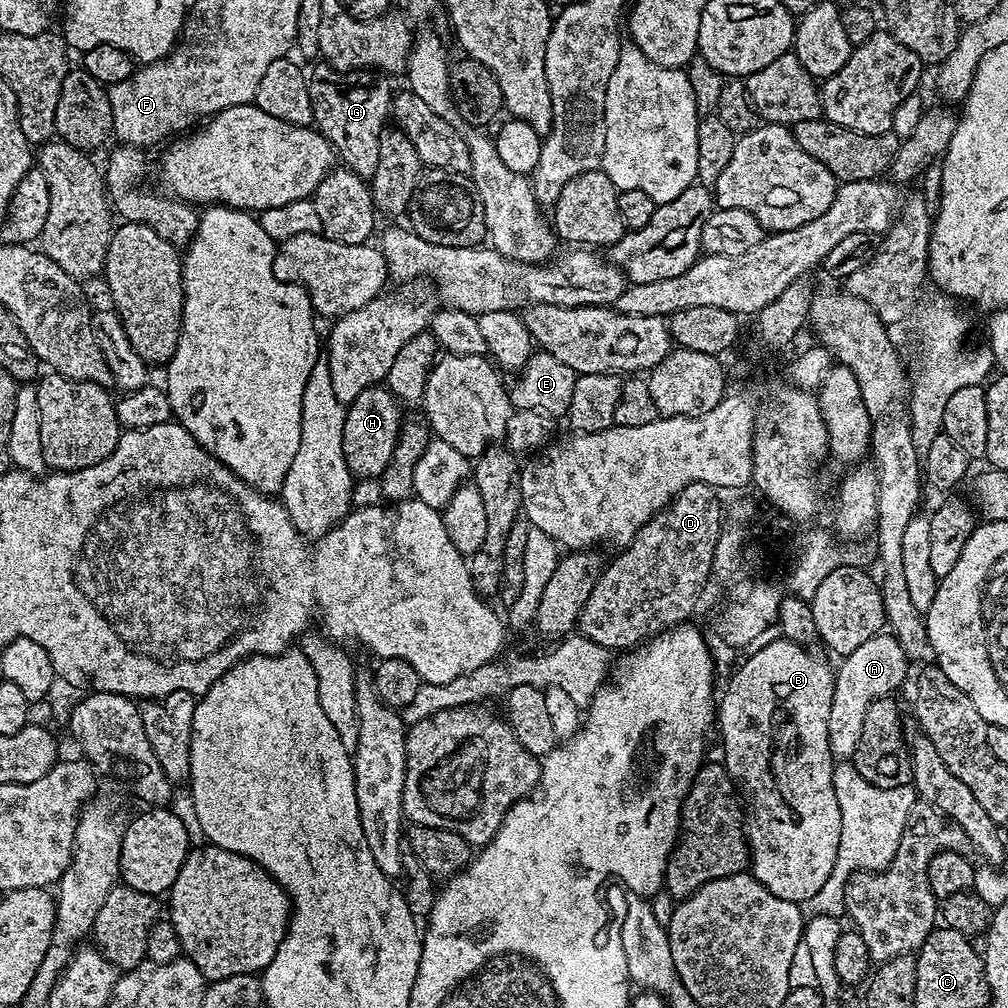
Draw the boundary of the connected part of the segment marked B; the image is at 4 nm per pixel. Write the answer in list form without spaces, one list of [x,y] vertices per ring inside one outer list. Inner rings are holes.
[[[783,638],[771,642],[752,656],[745,655],[739,661],[738,667],[727,677],[728,685],[724,688],[724,697],[718,700],[718,732],[720,728],[720,740],[724,743],[724,757],[722,763],[732,775],[733,780],[748,787],[752,795],[752,812],[746,816],[746,831],[748,833],[748,846],[750,849],[750,872],[756,880],[770,890],[776,898],[786,898],[786,902],[794,902],[803,905],[826,883],[826,878],[836,865],[838,858],[838,842],[842,838],[842,810],[838,810],[838,794],[834,794],[834,757],[830,750],[830,738],[828,737],[828,723],[830,722],[830,706],[834,698],[834,675],[833,665],[823,664],[818,657],[805,645],[795,644]]]

